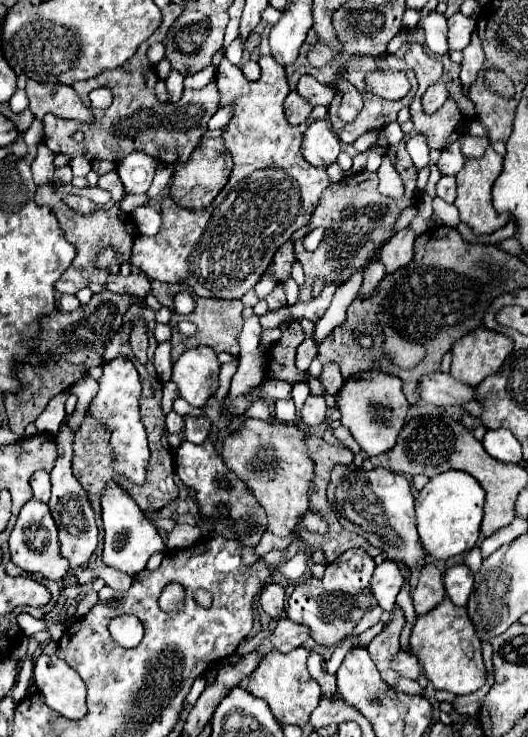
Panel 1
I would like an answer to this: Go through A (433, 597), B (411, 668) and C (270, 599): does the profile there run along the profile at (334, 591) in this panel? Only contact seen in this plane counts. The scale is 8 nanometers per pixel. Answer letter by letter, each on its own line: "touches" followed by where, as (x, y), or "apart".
A: apart
B: apart
C: touches (286, 607)

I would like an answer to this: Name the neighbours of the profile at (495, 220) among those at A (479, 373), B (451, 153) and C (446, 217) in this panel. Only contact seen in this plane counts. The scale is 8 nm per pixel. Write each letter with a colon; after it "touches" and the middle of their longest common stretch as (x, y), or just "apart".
A: apart
B: touches (461, 168)
C: touches (457, 211)

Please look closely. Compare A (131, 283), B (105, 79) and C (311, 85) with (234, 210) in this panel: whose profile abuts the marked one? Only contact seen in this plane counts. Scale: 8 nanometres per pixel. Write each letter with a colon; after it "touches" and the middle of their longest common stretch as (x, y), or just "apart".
A: touches (146, 276)
B: touches (219, 93)
C: touches (321, 105)

